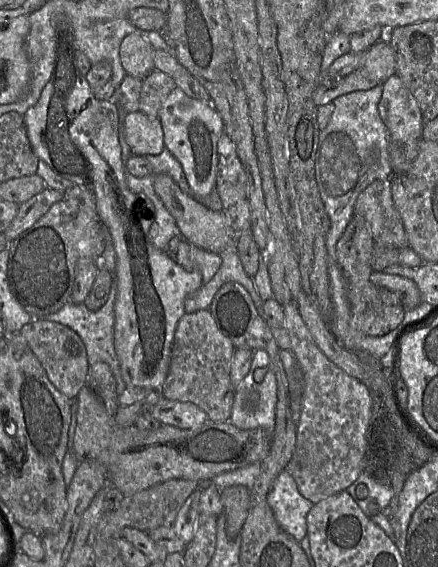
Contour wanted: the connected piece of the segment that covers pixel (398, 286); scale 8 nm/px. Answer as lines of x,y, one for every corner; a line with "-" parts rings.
373,271
370,281
378,287
397,293
402,300
405,312
413,310
422,302
418,286
411,279

